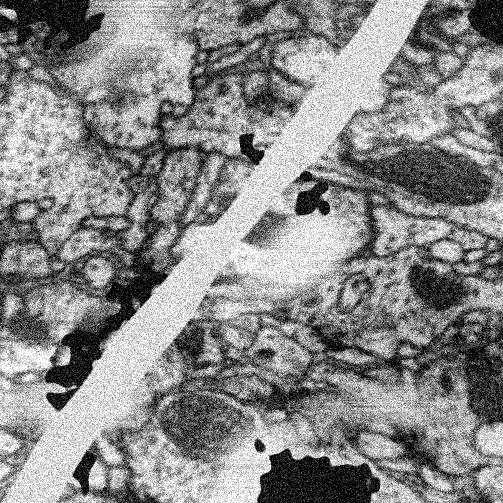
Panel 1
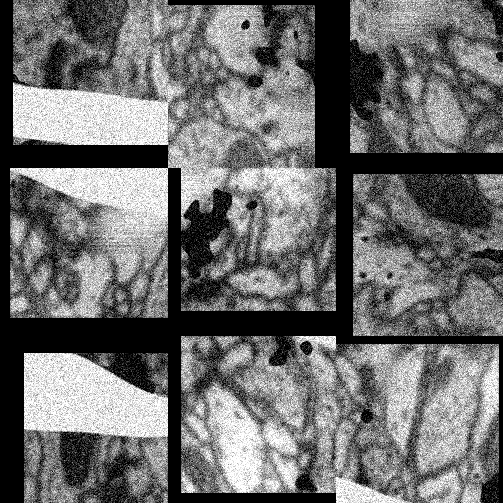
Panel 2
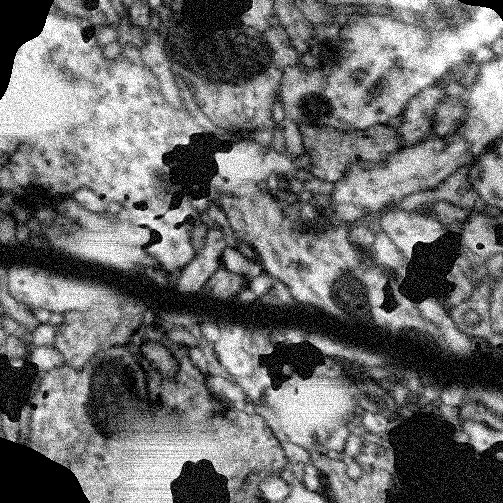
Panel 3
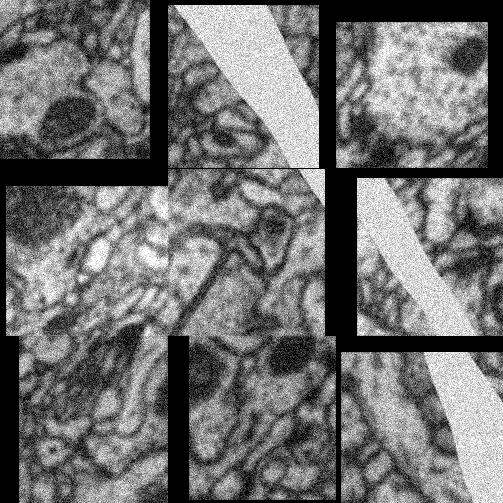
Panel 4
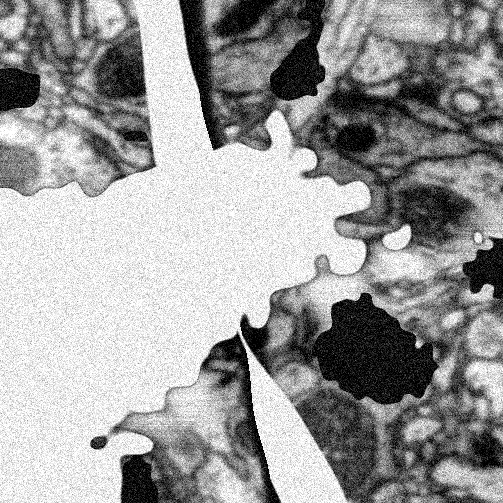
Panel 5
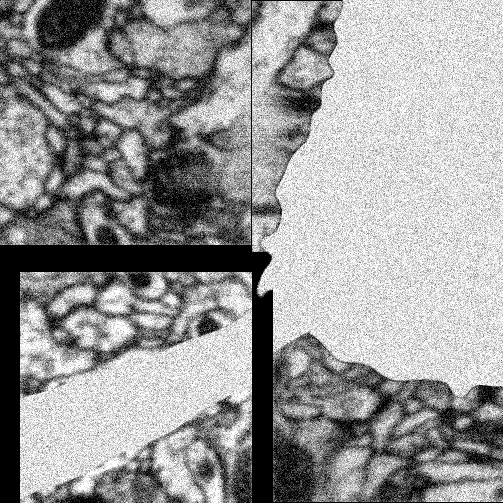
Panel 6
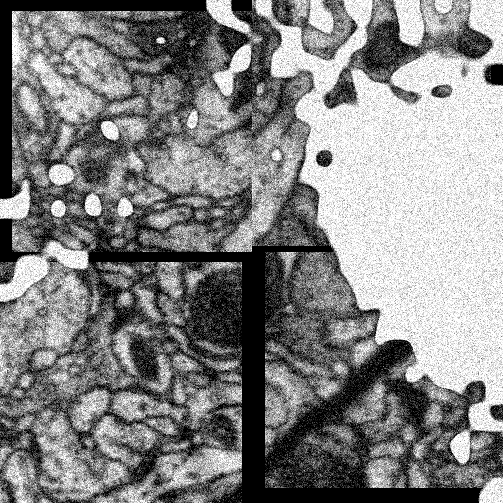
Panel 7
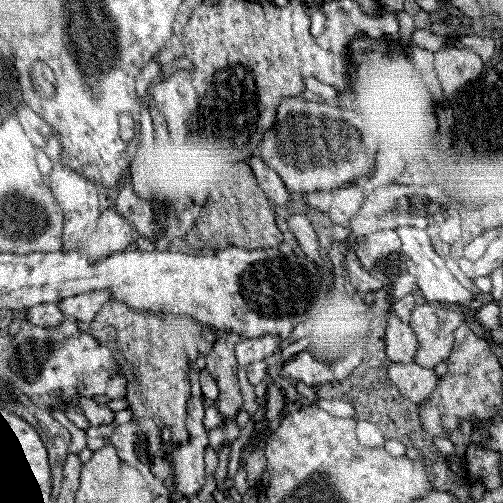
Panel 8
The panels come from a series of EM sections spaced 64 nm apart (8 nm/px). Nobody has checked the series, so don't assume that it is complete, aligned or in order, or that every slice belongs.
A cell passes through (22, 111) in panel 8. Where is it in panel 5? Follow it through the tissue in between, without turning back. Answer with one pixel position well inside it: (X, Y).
(478, 22)

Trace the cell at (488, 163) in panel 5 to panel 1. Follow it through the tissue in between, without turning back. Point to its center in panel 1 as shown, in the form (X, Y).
(394, 231)

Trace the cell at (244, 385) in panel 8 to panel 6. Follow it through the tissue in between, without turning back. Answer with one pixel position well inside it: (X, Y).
(88, 126)

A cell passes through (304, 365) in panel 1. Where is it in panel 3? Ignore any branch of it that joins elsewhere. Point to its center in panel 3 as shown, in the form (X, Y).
(227, 348)

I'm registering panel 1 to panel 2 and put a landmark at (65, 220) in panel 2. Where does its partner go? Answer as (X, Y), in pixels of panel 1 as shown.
(369, 304)

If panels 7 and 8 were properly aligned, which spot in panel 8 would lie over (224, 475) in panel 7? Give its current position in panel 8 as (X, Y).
(433, 250)

